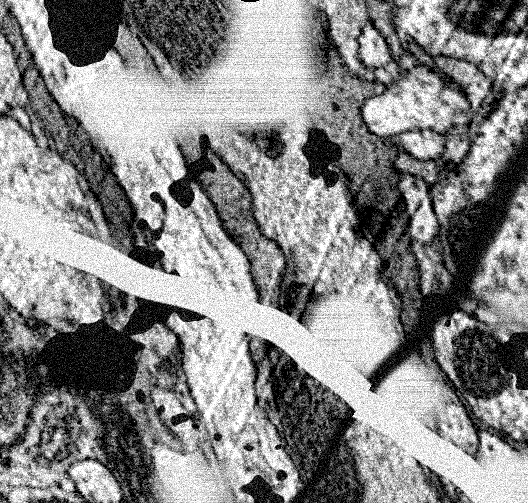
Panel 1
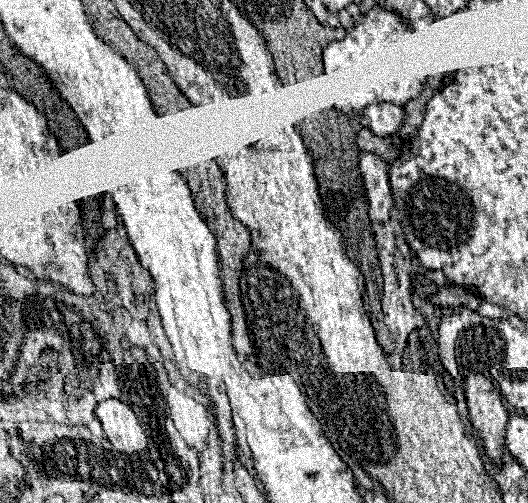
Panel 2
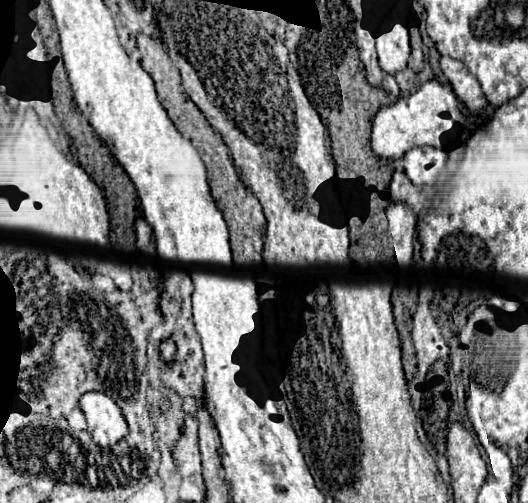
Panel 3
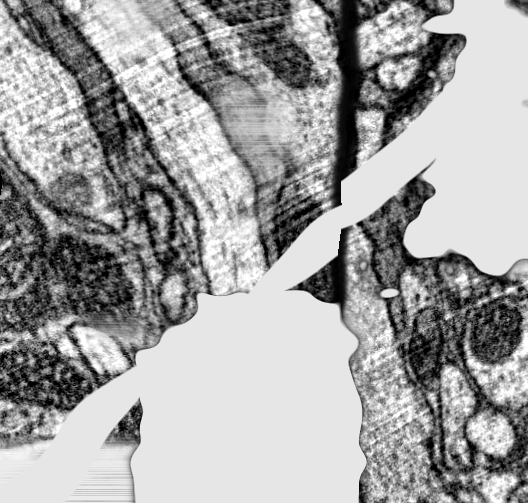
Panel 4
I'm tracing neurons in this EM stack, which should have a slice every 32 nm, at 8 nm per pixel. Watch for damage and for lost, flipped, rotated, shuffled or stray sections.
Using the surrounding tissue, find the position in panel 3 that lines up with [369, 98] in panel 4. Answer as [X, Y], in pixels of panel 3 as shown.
[400, 194]

